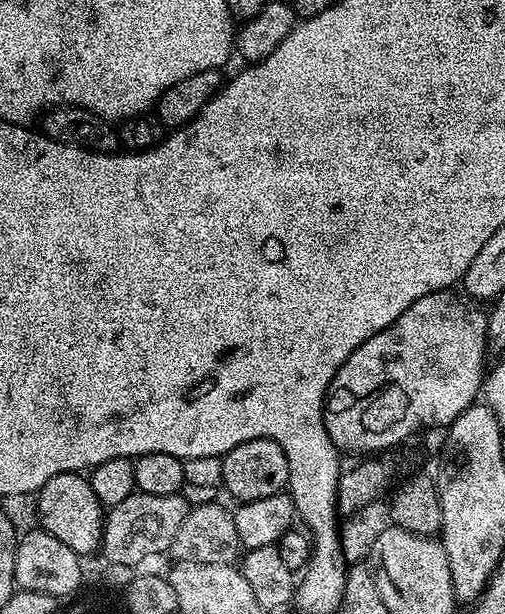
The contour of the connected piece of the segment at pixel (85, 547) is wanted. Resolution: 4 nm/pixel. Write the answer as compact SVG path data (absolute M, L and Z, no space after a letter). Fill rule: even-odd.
M63 473L54 475L50 483L41 487L40 492L35 494L36 517L39 528L44 529L54 539L59 539L70 547L70 551L81 555L87 555L101 548L104 540L105 506L94 495L87 476L80 473Z

